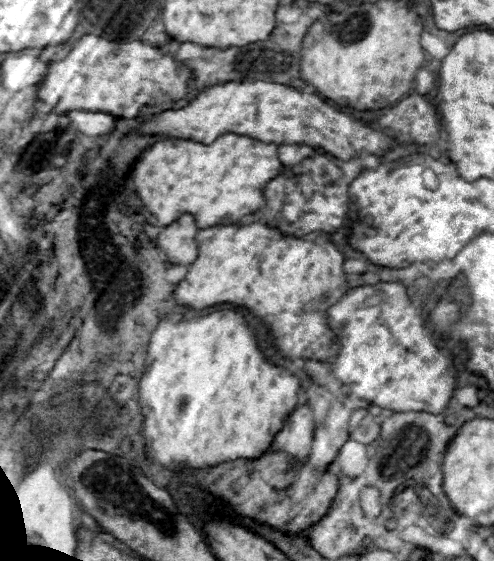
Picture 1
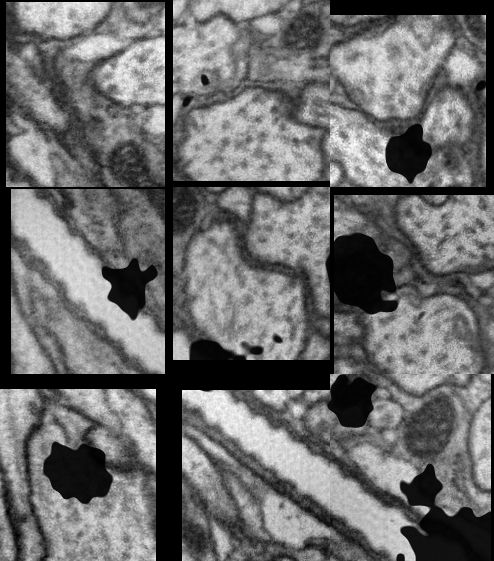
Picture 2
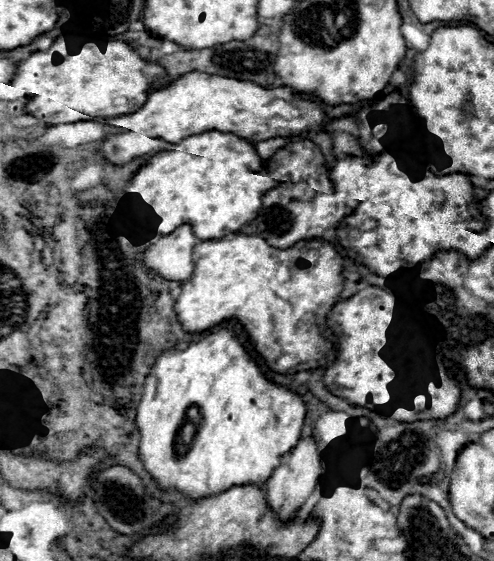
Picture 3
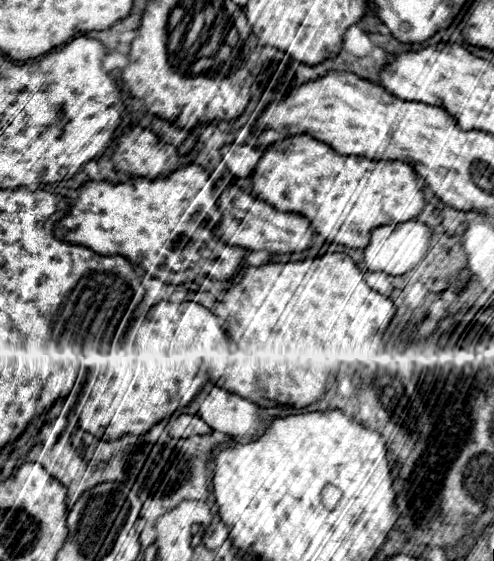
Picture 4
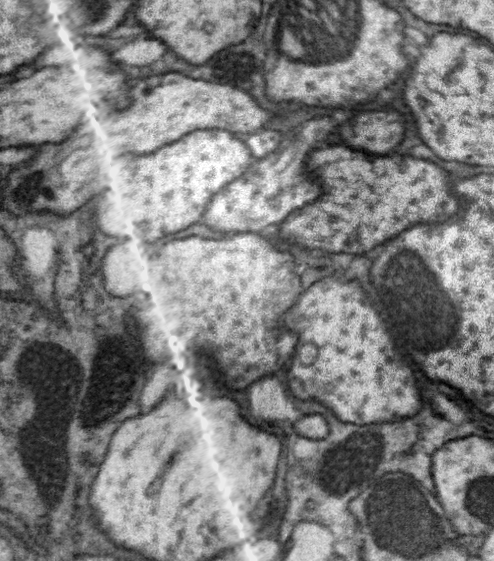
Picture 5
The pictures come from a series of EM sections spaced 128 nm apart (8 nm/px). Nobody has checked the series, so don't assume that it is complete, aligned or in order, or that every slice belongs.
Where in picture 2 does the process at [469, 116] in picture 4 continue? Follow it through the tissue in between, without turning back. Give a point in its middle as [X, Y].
[155, 72]

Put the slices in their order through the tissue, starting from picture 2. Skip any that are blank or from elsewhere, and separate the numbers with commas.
2, 1, 3, 5, 4

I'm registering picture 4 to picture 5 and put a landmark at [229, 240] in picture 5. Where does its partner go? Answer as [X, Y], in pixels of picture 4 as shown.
[267, 257]

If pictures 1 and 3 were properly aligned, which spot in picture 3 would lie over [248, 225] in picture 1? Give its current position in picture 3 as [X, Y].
[261, 230]

